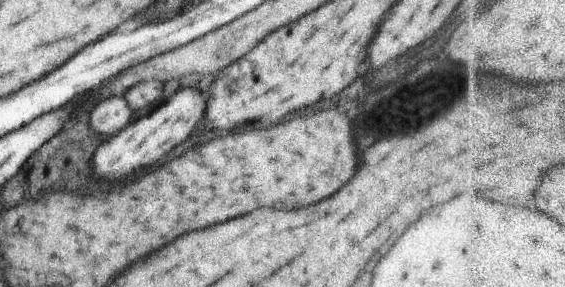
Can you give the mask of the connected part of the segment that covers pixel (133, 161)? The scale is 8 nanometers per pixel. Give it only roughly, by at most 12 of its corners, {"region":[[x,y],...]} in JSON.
{"region":[[182,86],[100,144],[98,179],[160,161],[206,113]]}

